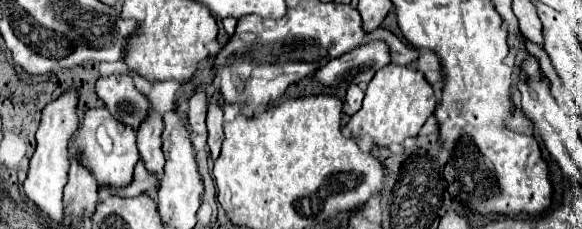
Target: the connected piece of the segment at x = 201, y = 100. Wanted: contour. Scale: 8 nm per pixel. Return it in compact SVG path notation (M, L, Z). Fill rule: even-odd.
M196 91L192 97L190 97L190 109L188 109L188 123L192 127L194 133L200 133L200 135L206 135L206 103L208 103L208 97L206 97L206 91Z

